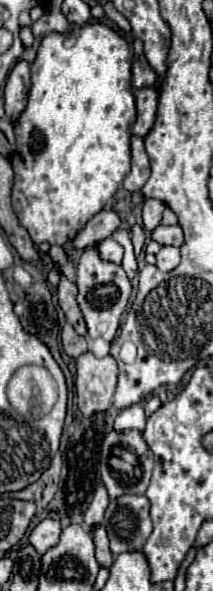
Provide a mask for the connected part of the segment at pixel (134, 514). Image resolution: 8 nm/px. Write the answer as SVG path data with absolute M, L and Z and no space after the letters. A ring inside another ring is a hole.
M121 496L109 502L105 512L105 530L113 556L143 550L153 526L149 518L149 500L145 496Z

